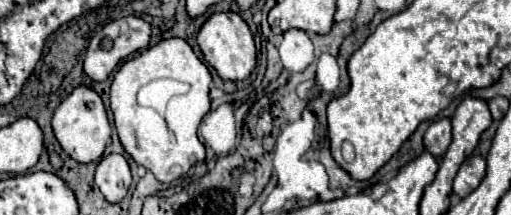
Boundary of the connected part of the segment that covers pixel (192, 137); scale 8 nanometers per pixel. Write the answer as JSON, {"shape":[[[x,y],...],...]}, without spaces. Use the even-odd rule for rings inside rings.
{"shape":[[[171,37],[171,39],[163,39],[157,45],[141,51],[137,57],[125,61],[119,71],[113,77],[111,83],[111,111],[113,111],[113,121],[121,139],[121,145],[125,147],[125,151],[145,169],[149,169],[159,181],[163,183],[173,183],[177,181],[181,175],[185,175],[197,161],[205,159],[205,145],[199,141],[197,137],[197,127],[203,119],[203,115],[209,111],[209,87],[211,87],[211,73],[209,67],[195,55],[195,51],[191,49],[191,45],[185,39],[179,37]],[[153,79],[173,79],[173,81],[181,81],[187,83],[191,87],[189,93],[185,95],[177,95],[173,99],[173,111],[165,117],[161,113],[157,113],[155,109],[149,107],[141,107],[137,103],[137,91],[151,83]]]}

